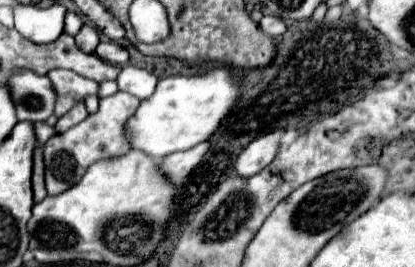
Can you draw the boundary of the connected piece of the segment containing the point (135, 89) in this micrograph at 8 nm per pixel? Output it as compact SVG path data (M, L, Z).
M125 66L117 78L117 84L119 84L119 90L145 100L153 94L153 90L157 86L157 76L153 76L145 68Z

